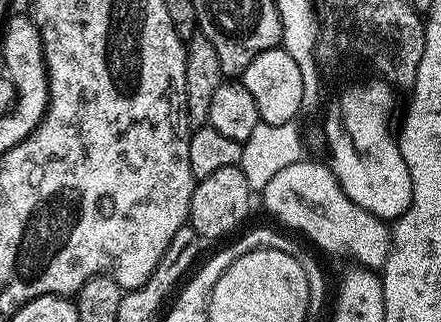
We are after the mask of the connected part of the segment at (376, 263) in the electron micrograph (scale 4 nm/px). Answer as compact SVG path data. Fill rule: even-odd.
M301 161L281 169L262 190L264 207L292 231L301 231L310 242L332 255L345 255L364 269L383 268L392 251L390 227L385 220L352 203L340 188L331 166Z

